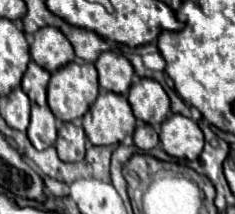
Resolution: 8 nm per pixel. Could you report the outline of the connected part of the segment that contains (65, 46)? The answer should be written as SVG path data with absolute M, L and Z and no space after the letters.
M42 27L40 31L36 31L30 45L30 55L48 73L54 73L76 59L72 45L56 27Z

